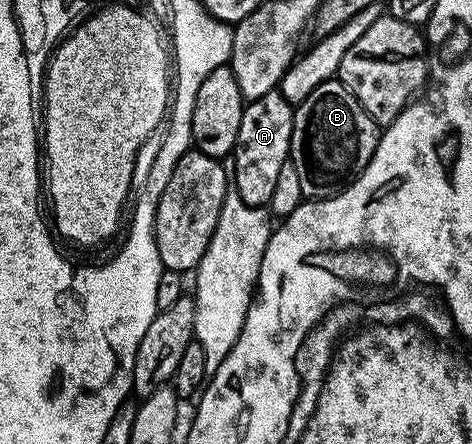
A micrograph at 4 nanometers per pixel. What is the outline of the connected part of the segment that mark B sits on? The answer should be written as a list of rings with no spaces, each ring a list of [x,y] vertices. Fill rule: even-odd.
[[[338,79],[316,86],[316,90],[312,90],[312,94],[308,94],[308,98],[304,98],[304,102],[295,107],[290,143],[289,161],[295,164],[300,176],[303,197],[324,200],[327,196],[335,196],[337,192],[344,191],[368,166],[378,145],[379,135],[380,125],[368,114],[368,110],[364,110],[364,106],[360,106],[360,102],[356,102],[354,95]]]

